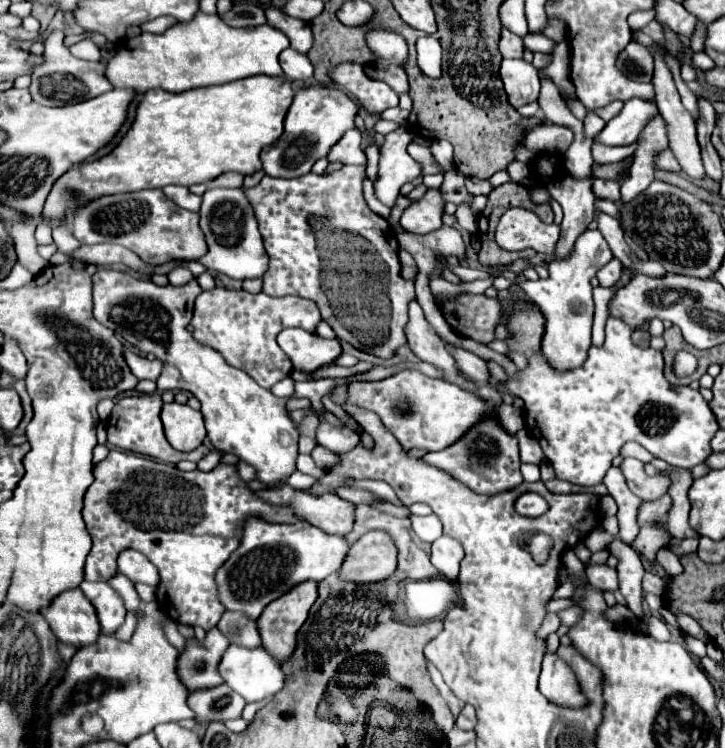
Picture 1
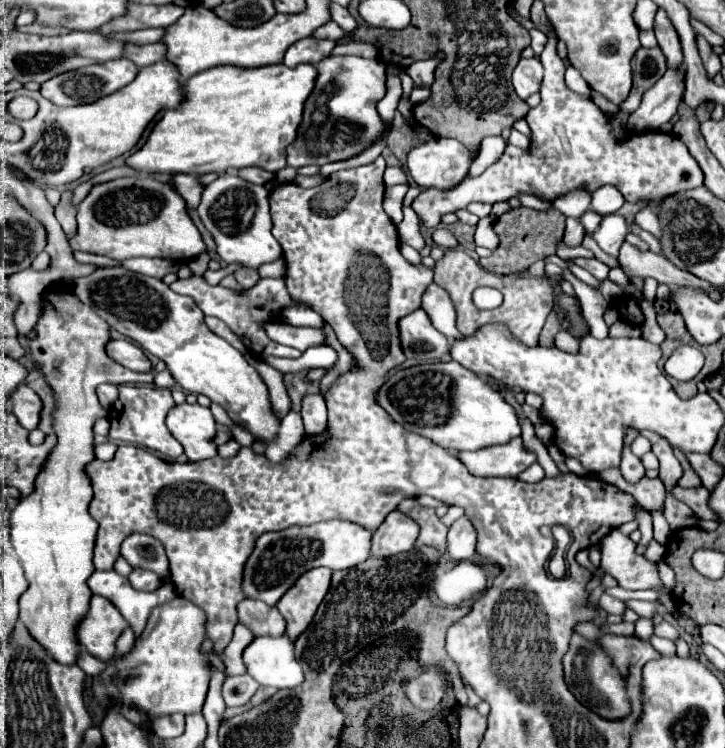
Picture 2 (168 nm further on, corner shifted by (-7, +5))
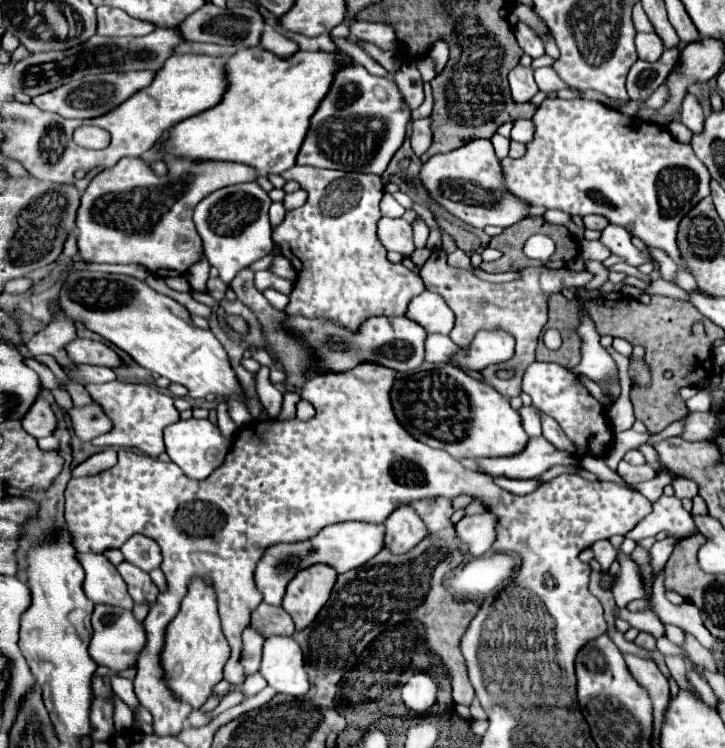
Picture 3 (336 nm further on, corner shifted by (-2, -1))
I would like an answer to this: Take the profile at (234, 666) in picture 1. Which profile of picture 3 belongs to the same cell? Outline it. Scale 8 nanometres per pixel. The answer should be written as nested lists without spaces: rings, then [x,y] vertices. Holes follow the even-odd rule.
[[[273,636],[265,640],[259,674],[273,690],[281,694],[303,696],[309,690],[301,648],[293,638],[287,636]]]

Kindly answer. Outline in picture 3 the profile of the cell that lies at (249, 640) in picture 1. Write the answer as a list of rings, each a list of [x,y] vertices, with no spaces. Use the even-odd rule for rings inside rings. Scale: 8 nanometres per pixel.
[[[261,602],[257,606],[257,610],[253,612],[251,626],[255,630],[259,630],[259,634],[263,634],[263,638],[291,636],[295,632],[291,616],[281,606],[275,608],[275,606],[269,606],[265,602]]]

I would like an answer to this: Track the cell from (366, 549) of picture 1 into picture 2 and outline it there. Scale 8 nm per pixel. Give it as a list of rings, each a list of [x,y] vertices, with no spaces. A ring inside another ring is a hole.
[[[394,510],[372,536],[372,556],[388,558],[414,548],[420,526],[406,514]]]

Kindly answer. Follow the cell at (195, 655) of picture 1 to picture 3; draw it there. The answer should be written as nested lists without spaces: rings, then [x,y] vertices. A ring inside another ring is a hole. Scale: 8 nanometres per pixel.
[[[247,626],[247,630],[243,630],[243,658],[241,658],[241,666],[243,666],[247,676],[255,674],[259,670],[263,642],[265,640],[251,626]]]

